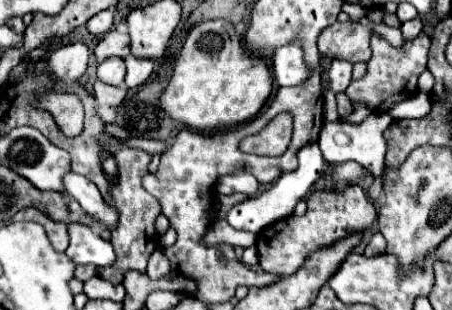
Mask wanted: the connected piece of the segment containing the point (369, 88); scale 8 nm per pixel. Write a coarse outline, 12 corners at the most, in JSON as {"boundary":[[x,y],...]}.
{"boundary":[[371,32],[367,74],[345,90],[353,104],[389,112],[419,92],[431,38],[395,48]]}

